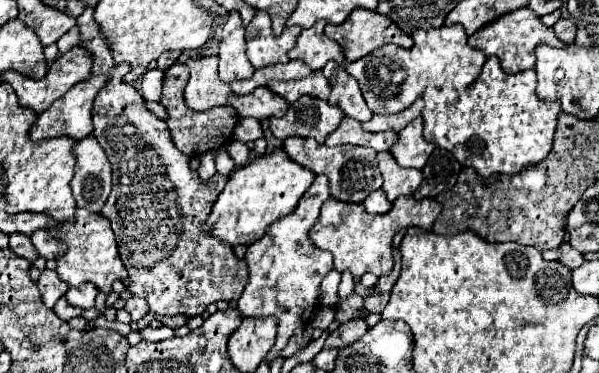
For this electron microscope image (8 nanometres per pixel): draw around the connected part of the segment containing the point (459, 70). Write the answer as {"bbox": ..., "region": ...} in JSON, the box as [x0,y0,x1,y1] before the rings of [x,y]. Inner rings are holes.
{"bbox":[345,24,487,114],"region":[[[457,24],[417,30],[413,32],[413,40],[415,46],[411,50],[385,44],[365,58],[345,64],[345,70],[359,82],[363,98],[373,114],[397,114],[409,108],[427,86],[465,90],[477,80],[487,60],[481,50],[475,50],[467,44],[467,34]]]}

